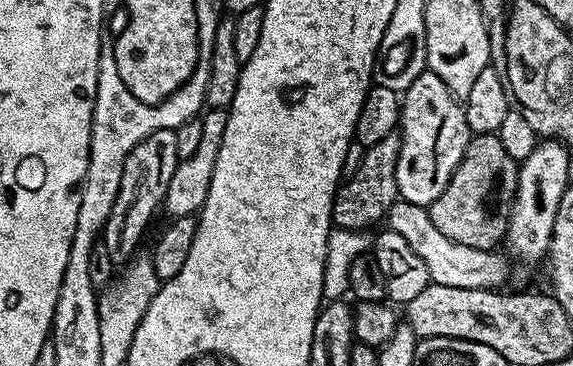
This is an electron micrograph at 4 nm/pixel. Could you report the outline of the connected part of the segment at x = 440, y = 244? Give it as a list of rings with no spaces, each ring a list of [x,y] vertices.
[[[399,199],[390,208],[385,221],[391,231],[402,234],[407,245],[411,245],[415,253],[419,253],[423,265],[427,265],[429,278],[434,283],[459,289],[497,289],[509,279],[510,260],[504,254],[501,256],[500,250],[471,249],[471,245],[459,245],[459,241],[451,241],[451,237],[439,233],[439,228],[435,226],[435,221],[431,221],[426,208]]]

